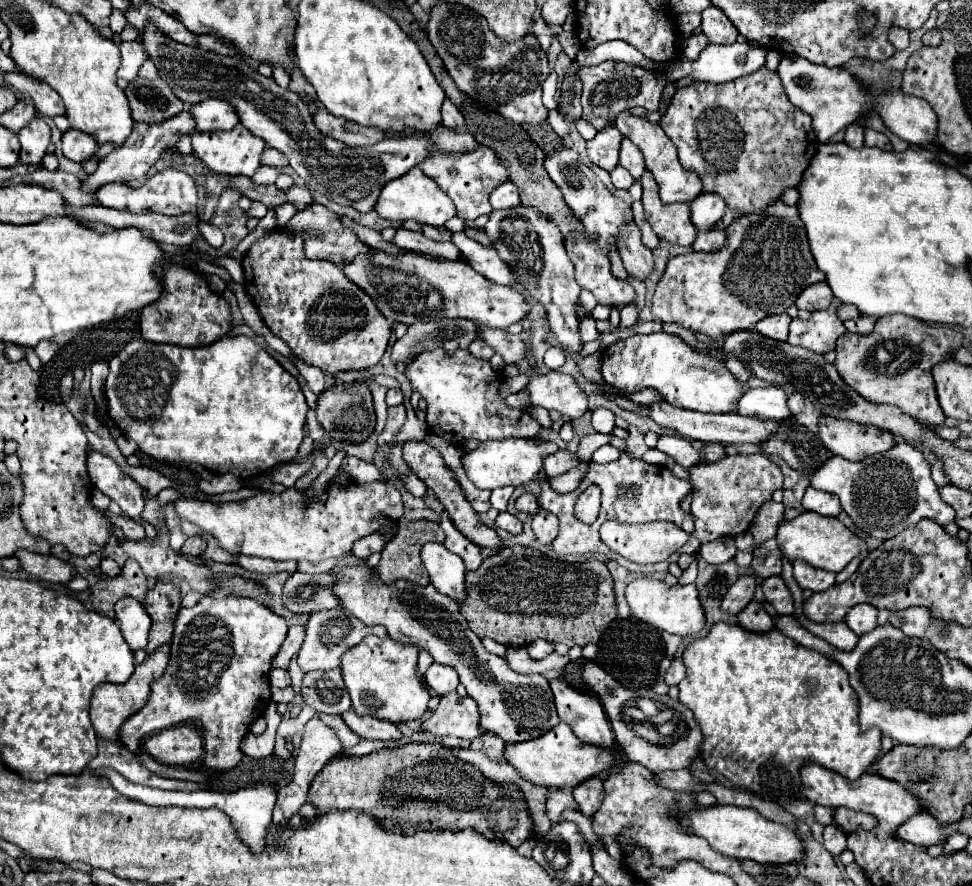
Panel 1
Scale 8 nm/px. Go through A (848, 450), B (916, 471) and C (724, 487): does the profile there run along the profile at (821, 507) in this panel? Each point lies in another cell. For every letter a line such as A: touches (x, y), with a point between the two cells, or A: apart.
A: apart
B: touches (829, 493)
C: apart

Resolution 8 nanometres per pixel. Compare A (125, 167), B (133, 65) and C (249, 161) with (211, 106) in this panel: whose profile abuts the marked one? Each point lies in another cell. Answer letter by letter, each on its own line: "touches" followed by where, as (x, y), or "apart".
A: touches (193, 119)
B: apart
C: touches (218, 130)

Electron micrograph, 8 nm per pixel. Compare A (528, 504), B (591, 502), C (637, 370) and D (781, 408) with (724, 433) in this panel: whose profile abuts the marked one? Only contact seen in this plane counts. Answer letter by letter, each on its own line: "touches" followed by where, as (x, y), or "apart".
A: apart
B: apart
C: touches (697, 410)
D: touches (758, 417)

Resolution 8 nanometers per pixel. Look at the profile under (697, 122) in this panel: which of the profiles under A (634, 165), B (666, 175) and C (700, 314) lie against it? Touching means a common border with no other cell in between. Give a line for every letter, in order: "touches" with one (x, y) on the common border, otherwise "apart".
A: apart
B: touches (678, 156)
C: touches (763, 210)

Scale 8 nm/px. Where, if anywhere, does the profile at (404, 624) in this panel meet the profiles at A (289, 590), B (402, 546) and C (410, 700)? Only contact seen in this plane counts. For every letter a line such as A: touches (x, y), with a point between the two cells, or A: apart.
A: touches (333, 592)
B: touches (397, 578)
C: touches (404, 643)

